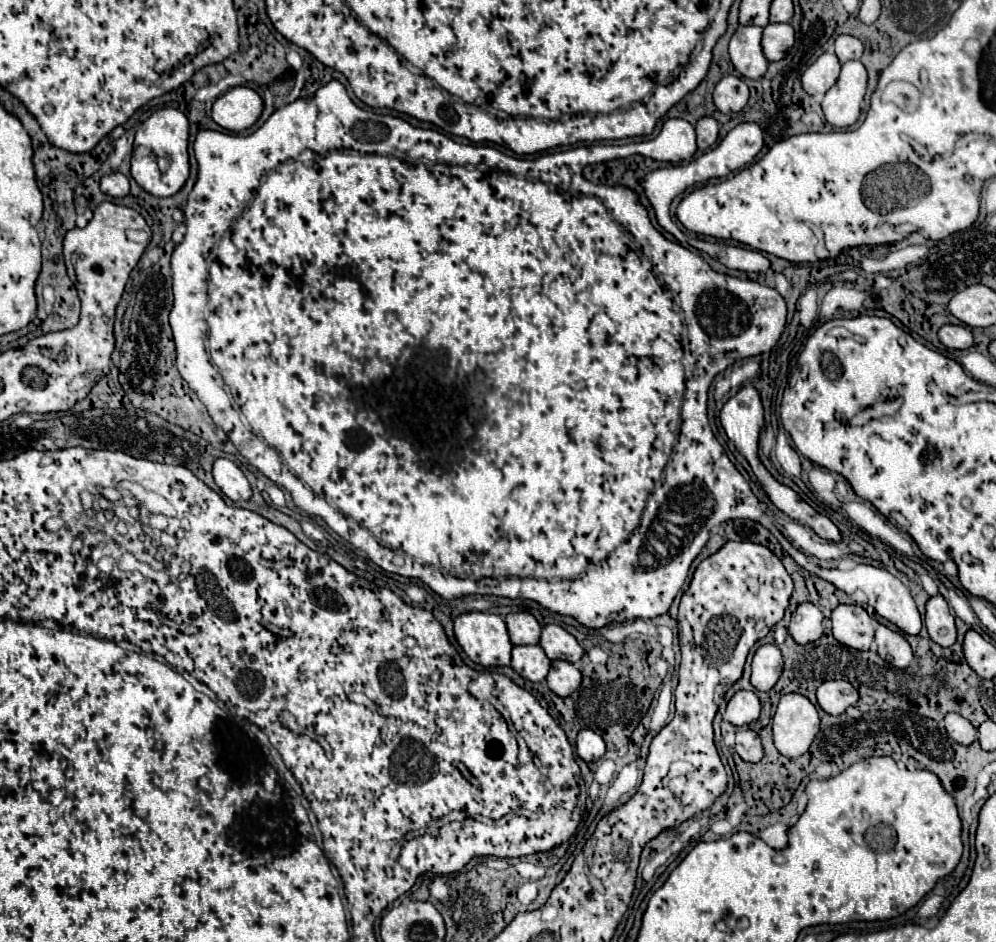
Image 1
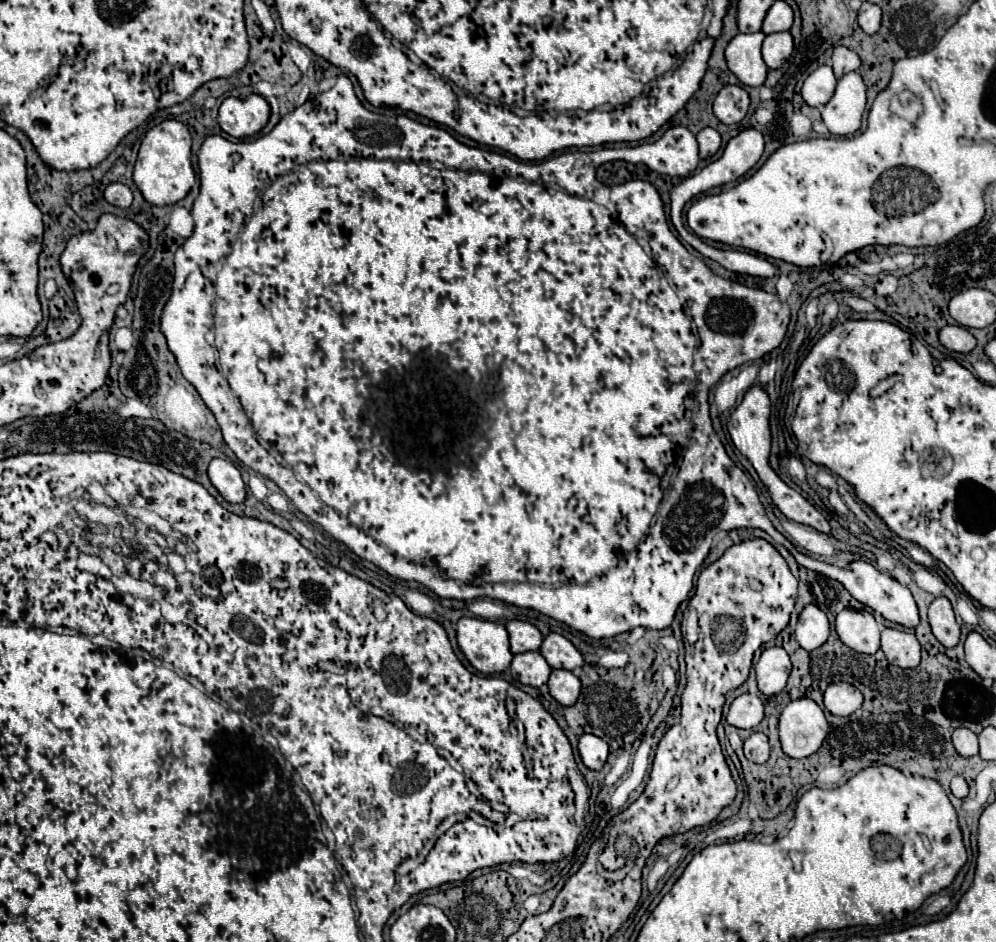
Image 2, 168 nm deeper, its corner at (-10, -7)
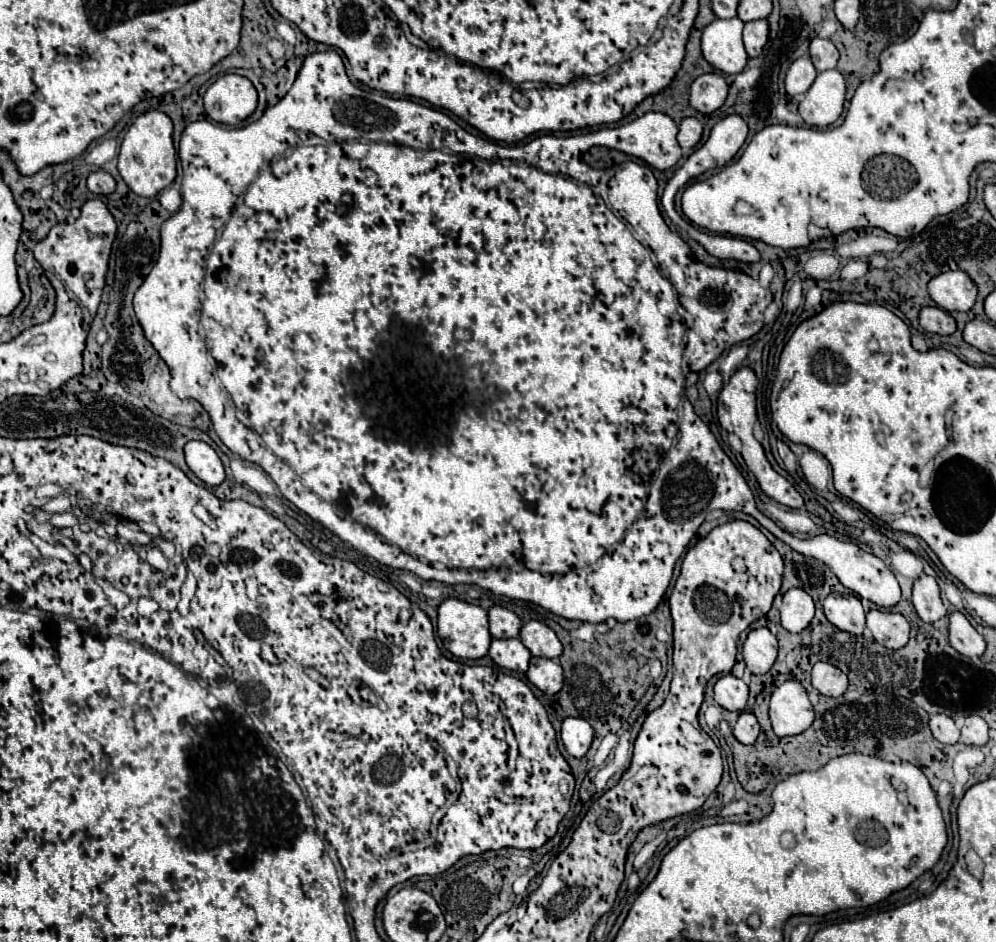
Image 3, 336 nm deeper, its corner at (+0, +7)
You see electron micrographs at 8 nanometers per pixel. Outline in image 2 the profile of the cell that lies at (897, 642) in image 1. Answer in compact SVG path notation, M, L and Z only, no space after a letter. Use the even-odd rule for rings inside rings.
M884 628L882 652L890 664L900 668L916 668L920 664L920 644L912 632Z

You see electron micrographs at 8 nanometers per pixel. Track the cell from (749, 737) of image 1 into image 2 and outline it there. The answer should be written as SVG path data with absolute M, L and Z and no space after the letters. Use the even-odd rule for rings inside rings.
M752 732L746 740L744 740L744 756L750 762L756 764L764 764L770 756L770 746L768 746L768 738L760 732Z

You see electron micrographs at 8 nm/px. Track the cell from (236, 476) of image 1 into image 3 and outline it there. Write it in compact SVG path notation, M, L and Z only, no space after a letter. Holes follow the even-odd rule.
M190 440L184 446L184 458L188 468L208 486L218 486L224 482L224 464L206 442Z

